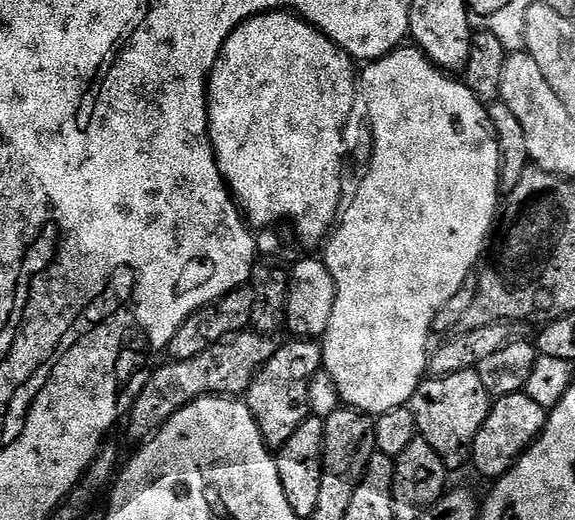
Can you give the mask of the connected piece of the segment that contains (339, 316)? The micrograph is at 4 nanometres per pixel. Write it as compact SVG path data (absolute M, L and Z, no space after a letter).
M403 44L391 54L383 58L371 61L370 66L364 70L364 86L370 89L370 102L374 105L374 160L372 168L366 174L358 195L350 207L345 207L341 215L341 222L336 231L329 237L328 252L332 258L328 260L332 272L336 277L336 299L334 302L334 315L330 321L330 328L324 335L322 357L325 369L330 369L336 385L342 389L342 398L347 407L357 408L362 412L371 410L374 416L387 414L389 410L395 410L398 406L407 405L414 393L419 393L424 379L428 374L428 367L432 357L432 345L430 346L430 333L434 330L434 321L438 313L445 308L446 302L450 302L462 290L462 285L470 278L470 269L478 262L478 257L486 250L486 241L495 233L494 217L499 217L498 190L503 185L502 166L503 153L498 134L494 130L493 120L487 103L482 103L468 87L454 78L449 78L442 70L437 70L426 59L422 50L417 50L411 44Z

